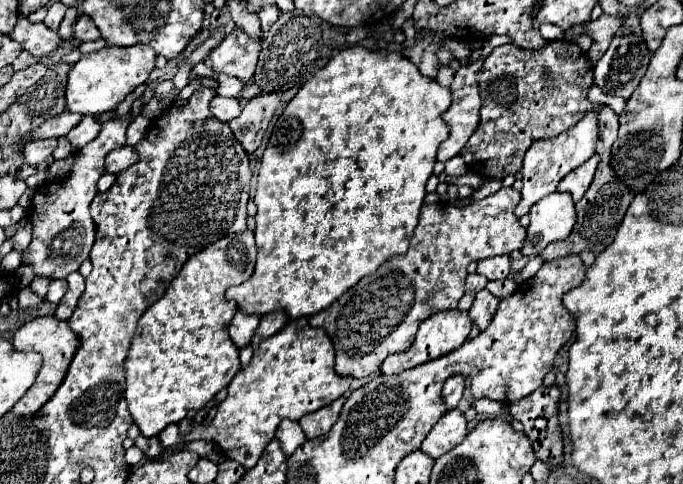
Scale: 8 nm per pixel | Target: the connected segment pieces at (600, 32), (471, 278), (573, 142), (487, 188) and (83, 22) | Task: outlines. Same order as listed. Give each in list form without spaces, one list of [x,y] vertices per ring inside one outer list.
[[[600,15],[598,19],[590,21],[584,31],[594,39],[590,51],[588,51],[588,59],[592,63],[596,63],[600,59],[600,55],[604,55],[604,51],[608,49],[610,41],[612,41],[612,35],[618,31],[618,27],[622,25],[622,19],[616,17],[616,15]]]
[[[478,273],[468,275],[466,277],[466,293],[478,293],[478,291],[482,291],[486,287],[486,283],[488,283],[488,279],[484,279]]]
[[[590,111],[576,127],[572,127],[570,131],[554,137],[554,139],[546,139],[546,141],[536,141],[524,155],[524,169],[522,169],[522,199],[516,207],[516,217],[522,217],[530,211],[530,207],[542,199],[544,195],[556,191],[558,183],[576,167],[580,167],[584,161],[588,161],[594,153],[596,153],[596,141],[598,141],[598,119],[596,113]]]
[[[489,179],[479,190],[474,191],[472,200],[482,200],[490,194],[497,192],[502,187],[502,181],[499,179]]]
[[[80,15],[78,17],[78,21],[76,21],[76,25],[74,25],[74,31],[76,31],[76,39],[80,39],[80,41],[94,41],[94,39],[98,39],[100,37],[100,31],[98,31],[98,27],[92,23],[92,19],[88,17],[88,15]]]

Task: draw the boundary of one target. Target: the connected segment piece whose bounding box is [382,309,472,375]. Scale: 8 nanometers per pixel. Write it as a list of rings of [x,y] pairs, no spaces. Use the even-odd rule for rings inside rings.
[[[452,309],[452,311],[444,311],[444,313],[434,313],[432,317],[428,317],[426,321],[420,323],[420,329],[416,333],[416,339],[412,343],[412,347],[404,353],[396,353],[396,355],[390,355],[384,363],[382,363],[382,373],[384,375],[396,375],[396,373],[402,373],[406,369],[412,369],[420,363],[426,363],[426,361],[432,361],[432,359],[438,359],[454,349],[458,349],[470,335],[470,329],[472,329],[472,319],[468,317],[466,311],[458,311],[458,309]]]

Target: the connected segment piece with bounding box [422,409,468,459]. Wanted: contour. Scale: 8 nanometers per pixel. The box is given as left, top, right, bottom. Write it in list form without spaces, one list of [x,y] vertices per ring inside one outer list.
[[[450,409],[448,415],[444,415],[428,433],[428,437],[422,443],[422,451],[430,455],[432,459],[442,457],[450,449],[454,449],[458,443],[464,441],[468,429],[466,419],[460,409]]]

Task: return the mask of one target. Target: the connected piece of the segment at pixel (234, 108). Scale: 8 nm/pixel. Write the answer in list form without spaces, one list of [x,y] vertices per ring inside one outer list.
[[[214,97],[210,101],[210,113],[222,123],[228,123],[232,117],[238,117],[240,111],[242,111],[240,103],[234,97],[230,97],[230,99],[228,97]]]

